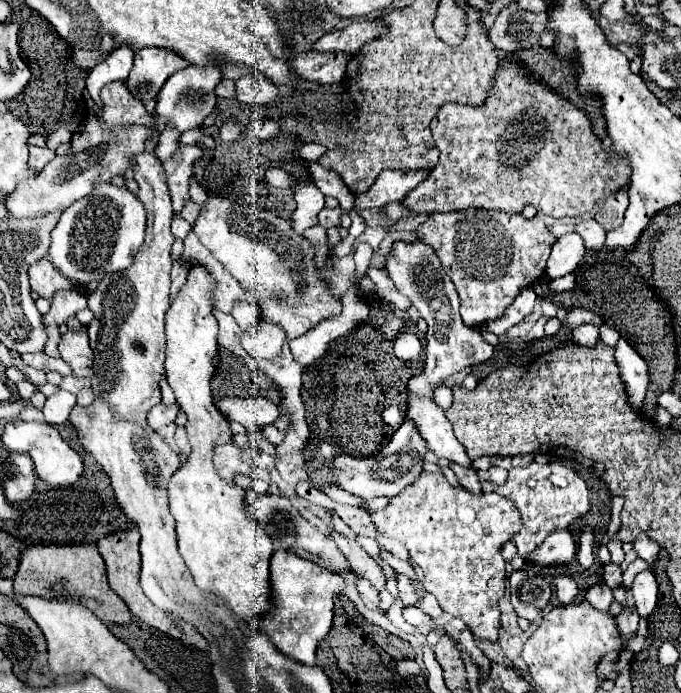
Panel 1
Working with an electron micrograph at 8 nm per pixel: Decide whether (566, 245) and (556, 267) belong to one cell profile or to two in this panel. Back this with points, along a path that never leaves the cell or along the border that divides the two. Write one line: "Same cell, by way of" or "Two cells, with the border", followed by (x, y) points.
Same cell, by way of (562, 256)

